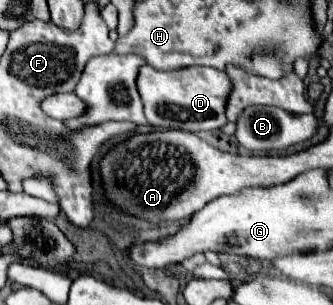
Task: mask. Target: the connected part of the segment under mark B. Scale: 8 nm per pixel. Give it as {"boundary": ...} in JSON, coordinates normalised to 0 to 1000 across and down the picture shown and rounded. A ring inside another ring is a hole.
{"boundary":[[[754,348],[712,387],[706,452],[748,492],[850,492],[892,466],[928,459],[952,426],[952,387],[940,374],[868,374],[826,348]]]}

